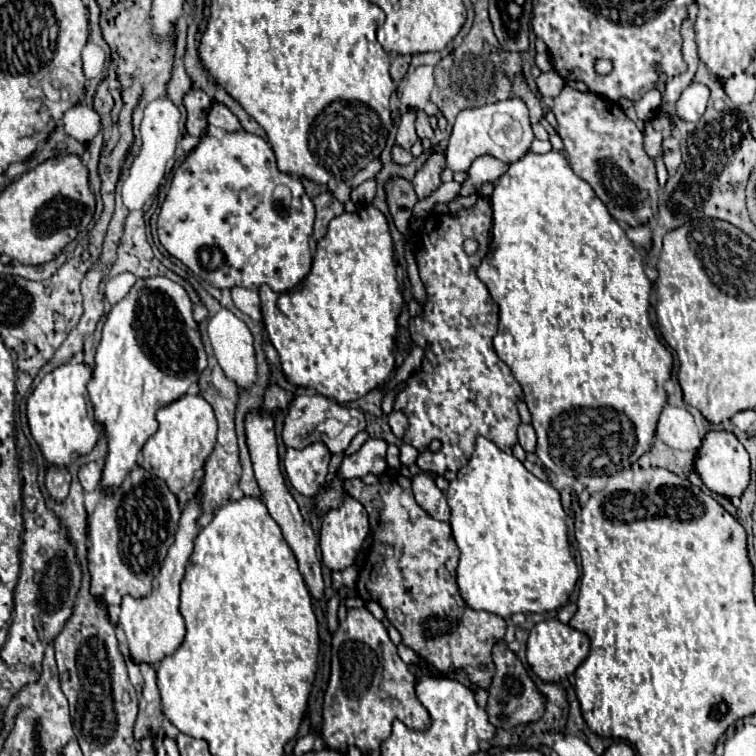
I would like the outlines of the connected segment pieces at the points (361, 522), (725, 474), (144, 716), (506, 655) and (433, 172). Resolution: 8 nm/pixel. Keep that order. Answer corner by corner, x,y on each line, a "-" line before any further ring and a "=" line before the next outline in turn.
346,495
344,501
340,503
340,507
330,509
322,519
322,529
320,529
322,563
332,571
348,569
354,563
354,559
356,559
368,531
370,531
370,523
368,523
368,513
366,513
364,505
360,501
356,501
354,497
=
708,431
698,449
694,465
696,465
696,471
698,471
700,479
704,481
704,485
710,491
720,493
728,499
740,497
742,491
748,487
748,481
750,481
748,453
746,453
744,445
736,439
736,435
730,431
=
138,663
142,677
144,677
144,689
142,689
142,701
138,711
138,721
134,725
134,739
140,741
144,737
156,737
156,733
164,733
162,729
162,707
160,707
160,691
156,687
156,669
152,663
=
498,641
494,645
492,659
494,659
494,665
496,665
496,673
494,673
492,685
488,689
488,707
486,707
492,725
500,727
500,729
514,729
518,725
538,721
546,711
546,699
538,691
534,681
530,679
522,661
508,649
508,645
504,641
=
436,151
436,153
432,153
428,157
428,161
424,163
424,167
416,173
412,185
414,185
418,201
426,199
430,193
434,193
440,187
440,183
442,183
440,181
440,173
444,169
444,163
446,163
444,155
440,151

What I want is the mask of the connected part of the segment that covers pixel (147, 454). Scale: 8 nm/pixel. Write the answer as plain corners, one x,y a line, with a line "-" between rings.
184,395
168,405
162,405
156,413
158,431
144,443
142,467
152,475
164,479
172,493
188,487
194,473
206,463
216,445
216,417
208,401
200,395

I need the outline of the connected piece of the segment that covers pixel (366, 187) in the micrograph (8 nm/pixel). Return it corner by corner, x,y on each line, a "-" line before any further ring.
368,179
368,181
364,181
362,185
358,185
354,191
352,191
352,201
356,203
356,205
360,205
360,203
364,203
364,205
370,205
372,203
372,199
374,199
374,195
376,195
376,179

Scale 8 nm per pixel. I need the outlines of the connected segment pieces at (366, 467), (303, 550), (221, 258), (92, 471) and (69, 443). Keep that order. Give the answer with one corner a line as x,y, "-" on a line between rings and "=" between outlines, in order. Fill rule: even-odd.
368,439
360,451
354,455
344,457
344,461
338,467
340,479
352,479
352,477
364,477
368,473
384,473
386,471
386,441
384,439
=
260,411
248,413
248,417
246,417
246,439
248,439
248,449
250,449
250,455
252,455
252,463
254,463
254,473
256,473
258,485
264,491
264,503
268,505
268,511
274,517
274,521
282,527
284,539
288,541
290,549
296,555
298,569
300,569
300,573
302,573
302,577
304,577
312,597
320,601
320,599
324,599
324,579
322,579
322,565
320,565
320,561
316,557
318,537
314,535
312,527
304,523
304,519
302,519
302,515
298,511
296,501
292,499
290,491
284,485
284,477
280,473
280,467
278,467
276,435
274,435
274,421
272,421
272,417
262,417
=
246,131
226,133
222,139
204,135
198,147
176,169
170,191
160,207
158,237
164,249
180,259
198,277
218,289
246,287
258,291
260,285
268,285
272,291
282,293
294,289
312,267
310,237
314,225
314,203
304,191
298,177
282,173
276,167
272,147
256,135
-
282,189
290,191
290,199
280,195
-
202,251
210,255
206,267
202,265
=
84,463
78,469
78,479
80,479
86,493
100,489
100,477
102,477
102,471
96,463
=
64,363
60,367
56,367
52,373
48,373
32,391
32,395
28,397
28,425
32,431
32,437
36,439
36,443
40,445
44,457
48,463
52,465
60,465
60,467
68,467
74,459
78,459
80,455
88,455
94,445
98,443
100,435
102,435
102,425
96,421
92,405
90,405
90,397
88,397
88,381
92,379
92,367
86,363

